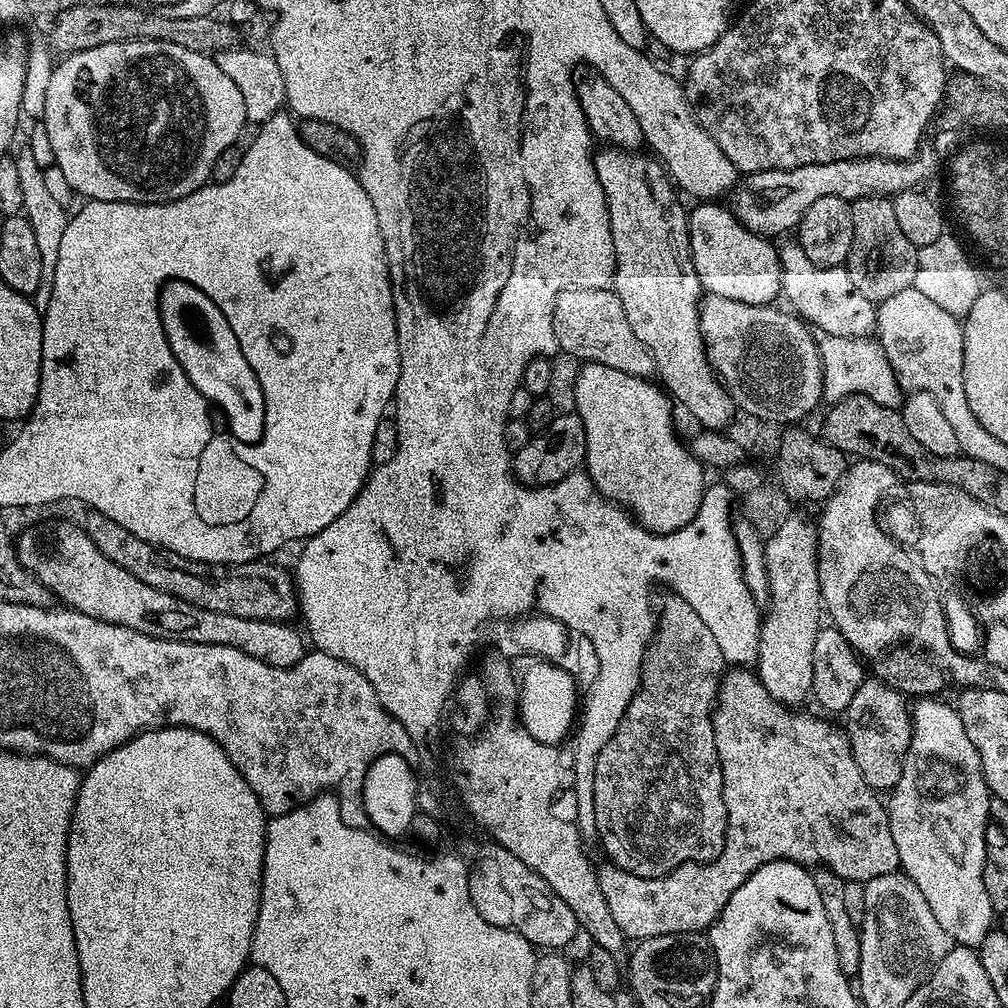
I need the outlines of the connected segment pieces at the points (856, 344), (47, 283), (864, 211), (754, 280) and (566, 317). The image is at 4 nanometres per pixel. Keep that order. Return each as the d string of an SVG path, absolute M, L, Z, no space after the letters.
M817 331L816 345L822 362L824 400L835 402L852 394L874 398L887 408L899 409L902 404L902 389L882 346L872 338L838 338L834 334Z
M31 33L25 47L26 79L23 82L22 102L19 103L17 125L11 134L11 149L20 153L14 156L18 168L19 185L22 186L23 215L27 216L34 238L38 241L38 255L42 257L42 282L38 282L38 290L30 298L32 303L43 306L50 302L50 294L54 290L54 266L58 266L58 249L62 243L62 234L70 219L65 205L59 204L51 197L46 187L44 168L32 157L32 135L38 132L38 121L45 116L47 87L56 65L52 58L51 37L42 33Z
M863 196L860 200L851 201L852 221L854 222L854 238L850 242L850 254L846 261L846 267L850 274L850 282L854 287L870 301L879 306L886 298L898 294L901 290L912 287L914 278L918 274L918 254L915 246L902 234L898 226L898 217L894 215L894 206L887 196Z
M700 202L696 209L688 212L688 237L690 238L690 250L692 251L692 261L694 270L700 279L700 287L707 295L721 296L722 298L734 298L734 302L746 302L747 304L771 305L775 296L781 295L780 291L780 254L777 245L771 239L759 236L757 232L752 232L749 228L741 224L740 219L733 214L731 207L720 205L720 202Z
M611 287L598 290L562 290L562 294L558 294L554 302L554 338L557 349L561 353L564 351L566 355L573 356L576 362L610 366L614 370L622 370L622 374L634 374L645 378L651 377L656 370L651 354L646 350L646 346L642 346L642 342L638 342L638 334L634 334L630 322L626 322L626 310Z

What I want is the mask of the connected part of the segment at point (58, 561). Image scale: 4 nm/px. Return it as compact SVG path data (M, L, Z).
M48 520L45 524L36 524L25 530L14 540L16 557L22 566L38 582L42 582L52 591L53 597L61 605L71 611L81 612L90 618L98 618L102 622L110 622L118 626L126 626L138 630L147 636L157 636L163 640L181 640L195 644L213 644L214 646L234 646L234 650L242 650L242 654L250 654L250 658L258 658L258 662L266 662L275 668L295 668L296 663L306 654L305 637L288 622L279 620L251 620L238 618L234 614L222 614L214 610L206 610L202 606L194 606L185 600L174 598L162 590L154 590L154 586L146 586L146 582L138 582L134 574L122 570L118 562L110 562L94 542L85 534L79 523L71 524L68 520Z

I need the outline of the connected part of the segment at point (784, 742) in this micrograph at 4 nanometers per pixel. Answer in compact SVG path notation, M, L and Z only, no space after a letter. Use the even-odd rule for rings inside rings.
M736 666L725 671L721 682L720 692L716 696L716 707L712 709L712 725L714 726L714 746L718 746L718 762L722 766L722 790L726 802L726 814L728 825L726 826L726 842L722 846L722 854L718 858L709 860L707 864L683 864L678 866L670 874L658 878L642 878L622 870L618 865L608 862L605 868L599 869L600 885L602 886L602 898L606 898L606 906L610 906L610 914L614 914L614 922L618 922L618 930L622 930L625 938L632 942L649 940L662 934L682 934L683 932L704 932L711 928L713 922L722 914L726 902L730 902L730 894L754 874L762 866L766 866L775 860L789 860L795 864L805 866L819 866L829 868L834 874L838 874L845 882L858 880L867 882L878 878L882 874L890 874L900 868L898 858L898 846L894 846L894 834L890 834L890 822L888 821L888 809L883 799L879 800L877 789L868 785L866 778L862 778L862 770L858 770L858 762L854 762L852 744L848 741L847 731L836 724L831 724L823 715L811 716L804 710L789 710L780 701L774 699L766 690L766 686L760 681L755 671L744 666Z

